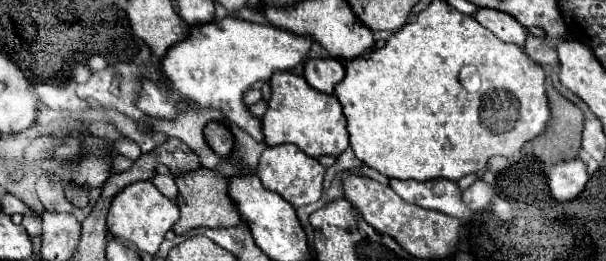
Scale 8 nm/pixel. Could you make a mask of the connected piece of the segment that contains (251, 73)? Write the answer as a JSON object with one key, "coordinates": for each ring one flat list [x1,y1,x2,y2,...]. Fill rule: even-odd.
{"coordinates":[[230,16,220,20,220,22,194,26,190,36,186,40,182,40,180,44,174,44,160,62,160,72,162,72,164,80,168,82,170,90,160,88,158,84,154,84,150,80,142,80,142,92,140,92,140,98,138,98,138,108,142,112,154,116,154,118,168,118,170,120,170,118,176,118,176,114,178,114,176,104,180,100,190,100,194,106,214,106,214,108,220,108,230,122,244,128,254,140,262,142,264,136,262,136,260,120,256,120,248,112,248,108,242,102,242,96,254,82,260,82,260,80,266,82,266,80,272,78,274,72,292,70,300,62,304,62,312,42,314,40,310,36,296,36,296,34,282,30,282,28,276,28,272,24,254,24,254,22,246,22,246,20,238,20,238,18,230,18]]}

